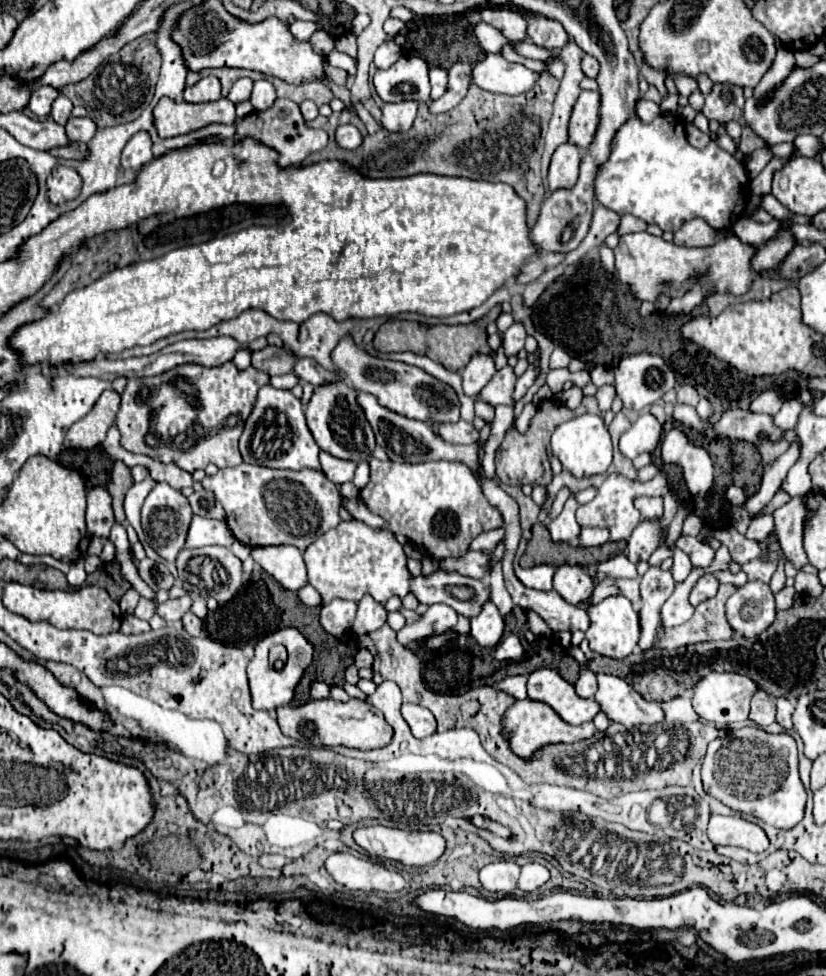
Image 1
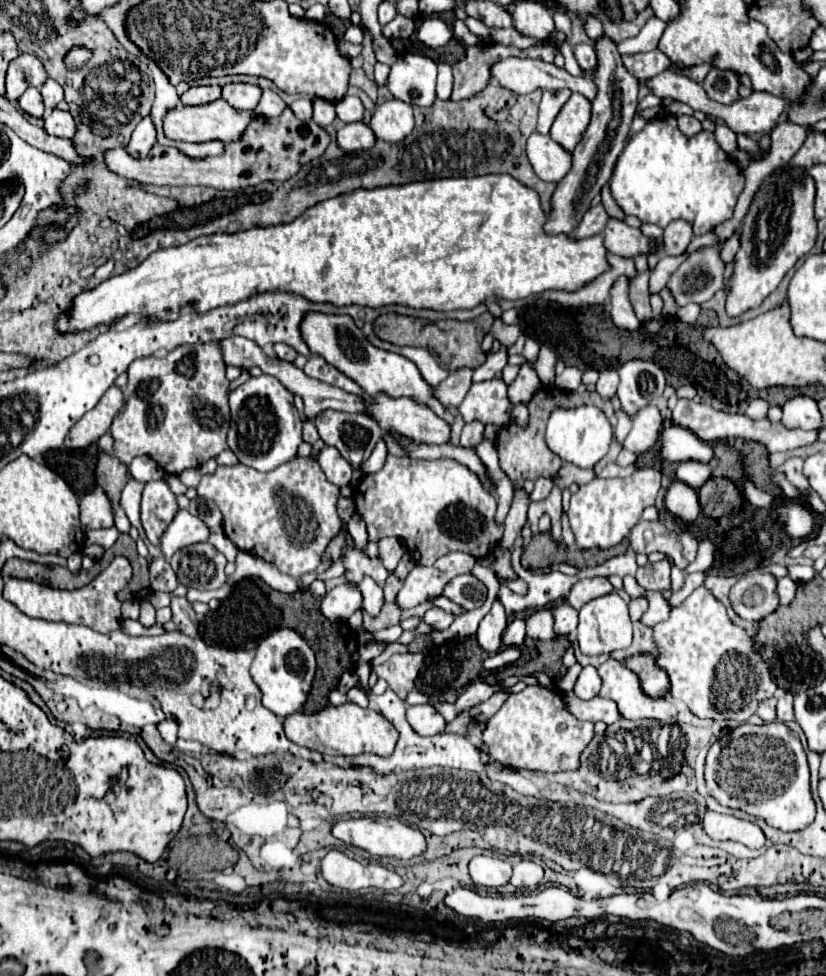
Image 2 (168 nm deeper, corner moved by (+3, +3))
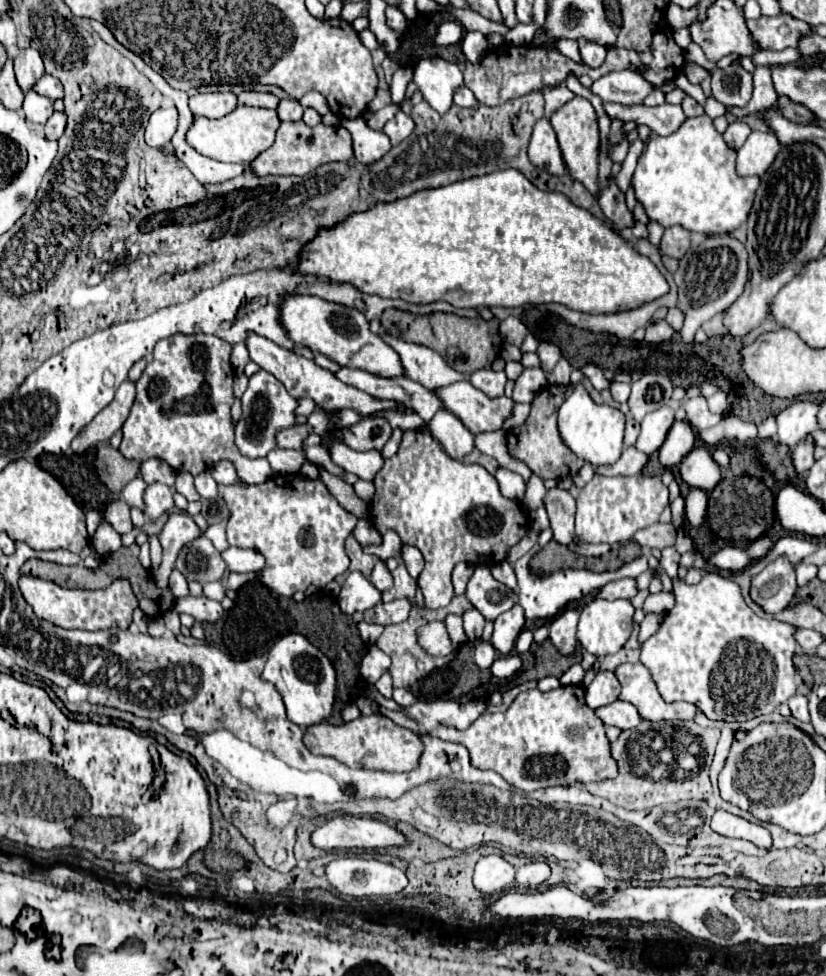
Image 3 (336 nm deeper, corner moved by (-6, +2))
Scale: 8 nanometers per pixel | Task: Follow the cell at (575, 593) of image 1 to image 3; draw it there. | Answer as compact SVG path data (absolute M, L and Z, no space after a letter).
M624 578L624 580L616 580L616 582L610 582L606 584L602 590L600 590L600 598L604 600L618 600L618 598L634 598L638 594L638 586L636 586L636 580L630 580L630 578Z

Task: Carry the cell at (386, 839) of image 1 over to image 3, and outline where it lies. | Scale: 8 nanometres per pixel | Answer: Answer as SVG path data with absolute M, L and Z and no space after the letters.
M334 816L320 824L310 842L314 848L386 848L402 846L406 838L382 820L356 818L356 816Z

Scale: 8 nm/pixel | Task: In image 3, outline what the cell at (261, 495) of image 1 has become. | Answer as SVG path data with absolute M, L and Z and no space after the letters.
M298 474L274 476L264 484L218 486L220 496L230 508L226 536L230 546L258 550L266 564L260 582L280 596L294 596L308 586L324 588L338 574L344 574L350 560L344 552L344 540L352 534L358 518L346 512L320 480L308 480Z

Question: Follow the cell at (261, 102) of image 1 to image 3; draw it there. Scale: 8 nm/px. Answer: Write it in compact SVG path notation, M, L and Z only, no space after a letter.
M284 98L280 100L280 106L278 106L278 116L282 122L298 122L304 114L304 108L300 106L298 100L292 100L292 98Z

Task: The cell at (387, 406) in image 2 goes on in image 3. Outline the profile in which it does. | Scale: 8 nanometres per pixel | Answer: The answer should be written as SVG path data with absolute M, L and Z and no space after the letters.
M248 334L244 344L248 348L250 360L256 362L262 370L274 374L286 386L286 390L292 394L292 398L312 398L318 406L322 406L326 410L330 410L330 408L336 408L336 410L354 408L360 414L370 414L370 412L376 412L376 410L392 410L392 408L400 406L398 402L392 402L392 400L376 400L374 396L370 396L366 392L356 390L354 386L348 386L348 384L340 382L332 372L316 366L314 360L306 360L302 356L296 356L294 352L290 352L282 346L276 346L272 340L262 338L258 334Z

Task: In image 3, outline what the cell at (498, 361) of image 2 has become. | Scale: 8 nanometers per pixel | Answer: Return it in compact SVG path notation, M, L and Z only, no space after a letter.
M476 370L470 376L472 386L482 390L490 398L498 398L504 394L504 384L506 384L506 374L504 372L494 372L494 370Z

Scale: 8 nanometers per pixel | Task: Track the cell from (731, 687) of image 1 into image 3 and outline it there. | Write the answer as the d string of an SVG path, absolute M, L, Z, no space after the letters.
M674 546L662 548L660 566L674 580L674 596L676 604L672 610L664 614L664 620L654 636L650 636L642 644L640 662L650 670L658 692L666 702L686 700L696 704L710 720L726 720L726 722L746 722L750 718L770 714L780 704L796 694L796 666L794 654L798 650L798 642L794 638L796 626L788 622L780 622L774 618L760 618L752 612L752 608L744 602L742 590L730 578L724 578L716 572L704 572L702 580L694 586L680 582L678 576L680 554Z

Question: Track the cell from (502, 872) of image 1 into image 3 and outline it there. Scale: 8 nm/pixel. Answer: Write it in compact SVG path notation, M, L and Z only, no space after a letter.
M484 856L476 862L474 886L484 896L496 896L510 884L514 884L516 868L502 856Z

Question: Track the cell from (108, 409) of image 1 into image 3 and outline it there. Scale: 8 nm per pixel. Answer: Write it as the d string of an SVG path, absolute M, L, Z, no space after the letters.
M126 380L120 384L120 388L116 390L114 400L100 412L96 414L96 418L86 424L78 436L72 440L72 450L74 452L84 452L92 446L96 446L98 442L106 442L110 440L110 436L114 432L118 432L124 424L124 420L130 414L130 408L134 404L134 396L136 396L136 386L134 382Z

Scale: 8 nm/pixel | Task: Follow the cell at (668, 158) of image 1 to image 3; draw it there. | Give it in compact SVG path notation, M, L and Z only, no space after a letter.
M702 114L700 118L688 118L684 126L674 132L672 136L654 136L646 150L642 152L638 160L638 168L632 178L636 198L644 204L648 218L656 220L664 228L668 226L682 226L690 232L700 234L728 234L746 224L746 218L752 208L754 192L760 186L758 176L738 176L736 174L736 150L732 150L724 140L722 134L714 128L712 118L708 114Z

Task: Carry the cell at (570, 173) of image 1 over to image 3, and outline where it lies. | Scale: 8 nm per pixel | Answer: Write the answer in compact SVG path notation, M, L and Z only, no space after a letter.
M540 118L536 122L528 144L528 158L534 166L546 170L548 174L554 174L554 176L566 174L566 168L560 156L560 146L548 118Z

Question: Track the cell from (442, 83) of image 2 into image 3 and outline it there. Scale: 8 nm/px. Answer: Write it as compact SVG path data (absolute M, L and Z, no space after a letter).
M460 88L454 94L454 104L458 104L458 106L476 106L478 100L474 98L474 94L468 88Z

